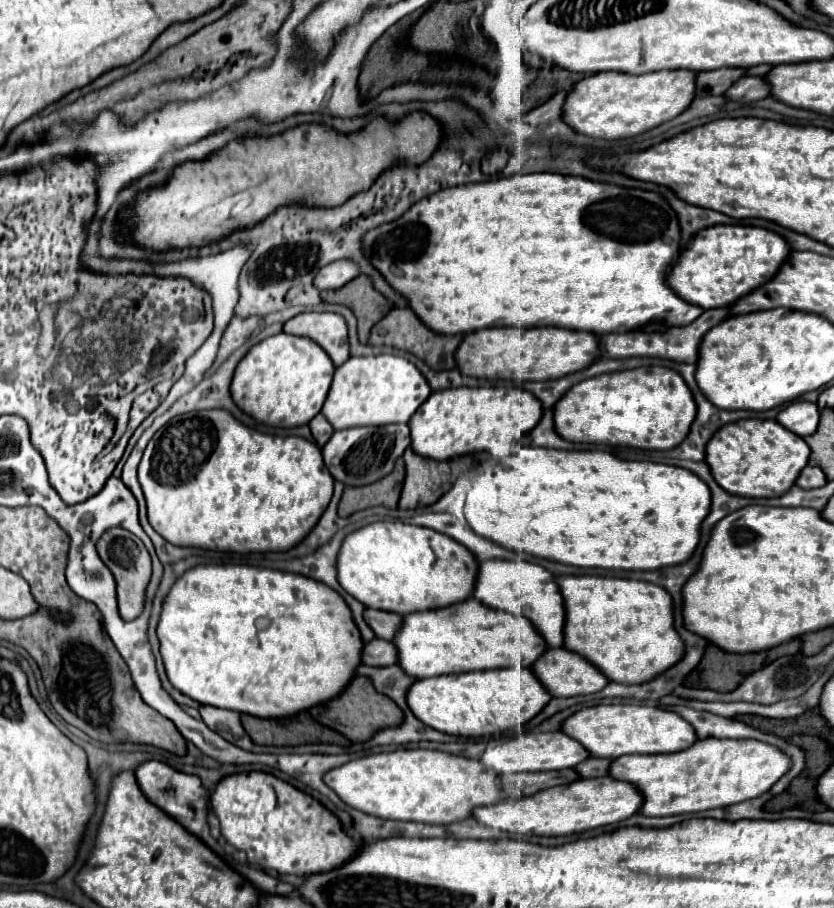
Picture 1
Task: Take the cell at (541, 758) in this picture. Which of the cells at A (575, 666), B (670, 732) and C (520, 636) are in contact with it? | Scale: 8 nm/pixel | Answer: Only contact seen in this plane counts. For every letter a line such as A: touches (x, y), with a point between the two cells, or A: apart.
A: apart
B: touches (576, 740)
C: apart

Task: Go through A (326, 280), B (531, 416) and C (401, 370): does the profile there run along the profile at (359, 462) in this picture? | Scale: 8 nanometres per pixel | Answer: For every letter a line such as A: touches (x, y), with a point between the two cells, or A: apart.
A: apart
B: touches (410, 434)
C: touches (371, 425)

